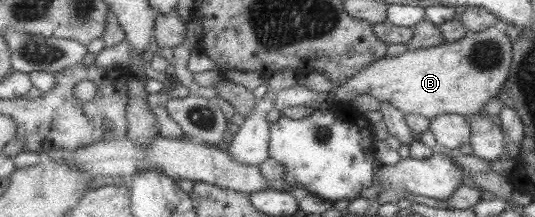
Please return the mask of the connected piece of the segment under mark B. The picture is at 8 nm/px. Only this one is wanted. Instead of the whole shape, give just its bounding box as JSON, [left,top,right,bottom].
[331,26,511,120]

